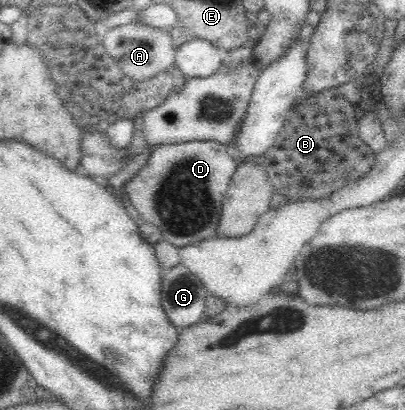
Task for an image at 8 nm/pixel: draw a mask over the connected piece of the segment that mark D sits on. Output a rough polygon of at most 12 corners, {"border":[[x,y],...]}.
{"border":[[199,140],[149,145],[124,191],[162,240],[215,237],[237,161]]}

